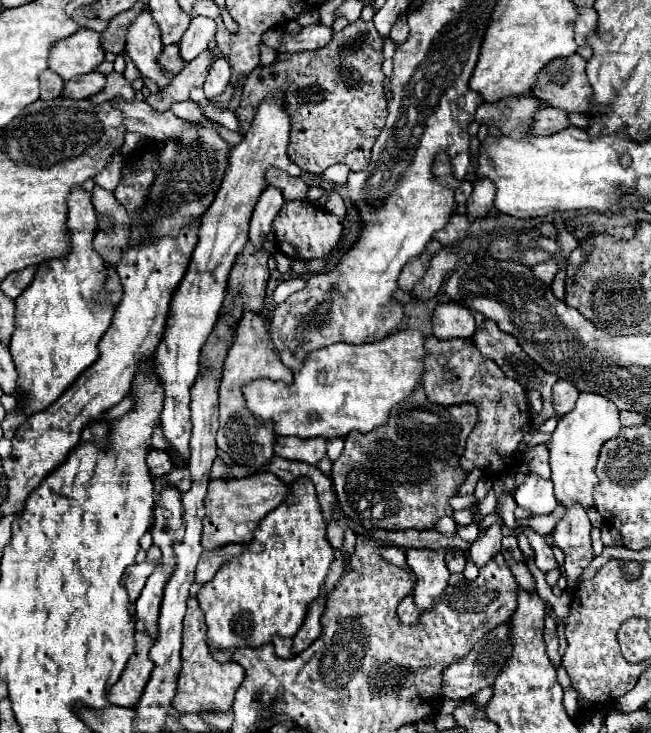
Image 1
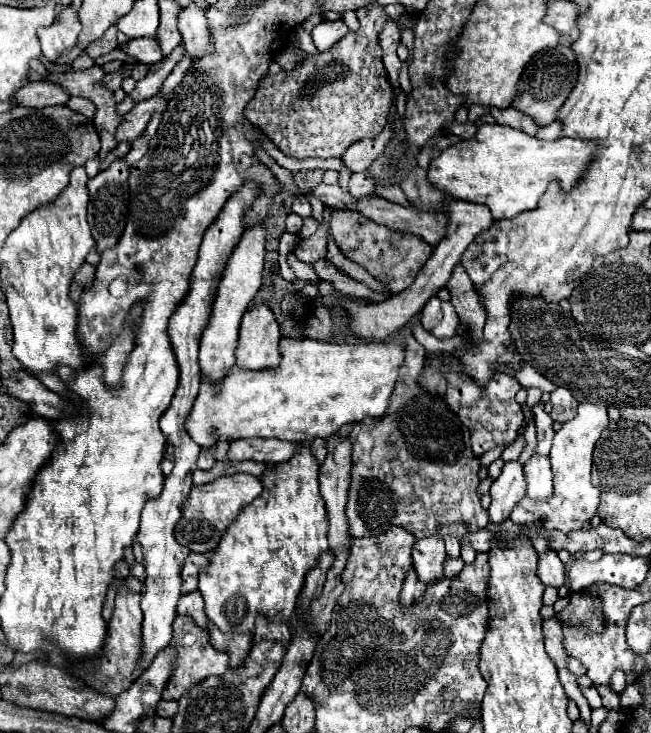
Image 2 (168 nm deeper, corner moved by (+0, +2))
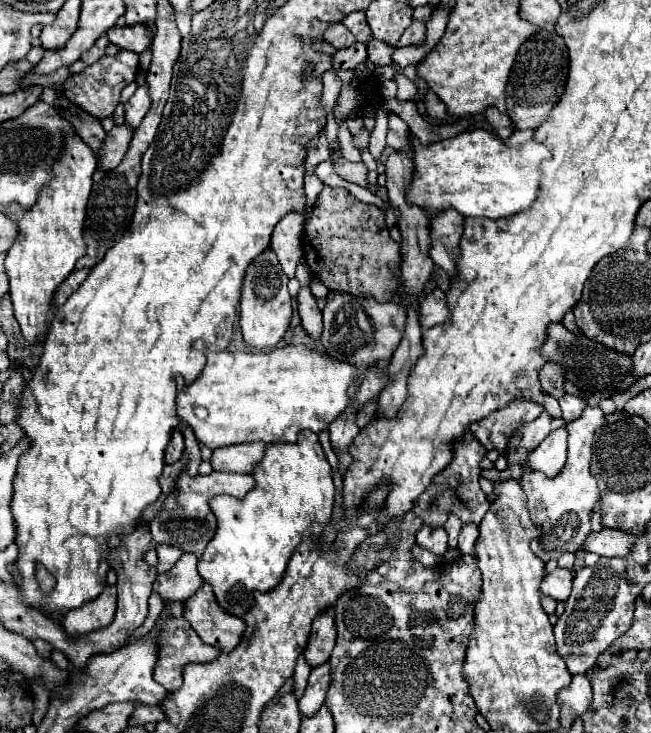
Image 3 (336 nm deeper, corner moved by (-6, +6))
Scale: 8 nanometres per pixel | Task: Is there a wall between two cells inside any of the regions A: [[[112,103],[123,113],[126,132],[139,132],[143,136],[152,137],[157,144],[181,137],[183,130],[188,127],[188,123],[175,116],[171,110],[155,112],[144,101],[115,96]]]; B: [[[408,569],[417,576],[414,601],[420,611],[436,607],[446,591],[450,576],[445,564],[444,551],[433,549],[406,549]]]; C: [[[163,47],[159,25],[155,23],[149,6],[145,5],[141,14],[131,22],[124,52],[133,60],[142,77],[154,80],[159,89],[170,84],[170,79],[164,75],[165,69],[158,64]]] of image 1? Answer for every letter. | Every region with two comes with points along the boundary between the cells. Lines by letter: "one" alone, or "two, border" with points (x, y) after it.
A: one
B: one
C: one

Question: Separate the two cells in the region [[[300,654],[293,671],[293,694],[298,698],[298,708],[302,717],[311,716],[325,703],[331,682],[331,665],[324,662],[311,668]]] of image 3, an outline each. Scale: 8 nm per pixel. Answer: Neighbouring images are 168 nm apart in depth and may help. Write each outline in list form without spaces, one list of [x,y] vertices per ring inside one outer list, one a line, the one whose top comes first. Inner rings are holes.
[[[303,653],[300,654],[299,658],[297,659],[297,664],[295,665],[295,670],[293,671],[292,681],[293,684],[293,694],[295,697],[300,700],[305,693],[305,689],[307,688],[309,675],[311,675],[311,666],[305,662],[305,656]]]
[[[324,662],[311,669],[309,682],[302,698],[298,700],[298,708],[302,717],[311,716],[319,711],[325,703],[328,688],[331,682],[331,665]]]

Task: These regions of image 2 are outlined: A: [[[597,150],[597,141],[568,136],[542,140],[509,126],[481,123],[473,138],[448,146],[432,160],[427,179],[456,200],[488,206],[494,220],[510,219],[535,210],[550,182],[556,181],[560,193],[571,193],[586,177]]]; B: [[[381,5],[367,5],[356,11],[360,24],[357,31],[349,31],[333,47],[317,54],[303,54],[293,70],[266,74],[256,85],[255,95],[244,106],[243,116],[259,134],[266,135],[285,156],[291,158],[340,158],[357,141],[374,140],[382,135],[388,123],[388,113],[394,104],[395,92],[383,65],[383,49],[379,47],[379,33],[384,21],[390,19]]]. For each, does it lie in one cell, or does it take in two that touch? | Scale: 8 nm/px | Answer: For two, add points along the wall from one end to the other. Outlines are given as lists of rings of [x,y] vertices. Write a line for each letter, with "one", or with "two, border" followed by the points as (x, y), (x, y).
A: one
B: one

